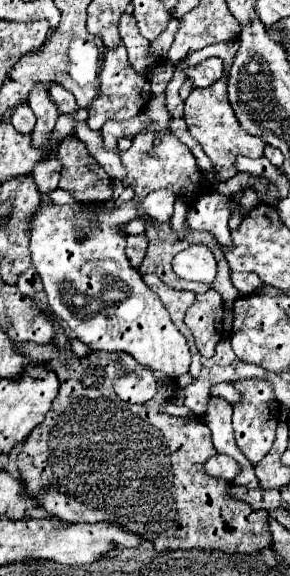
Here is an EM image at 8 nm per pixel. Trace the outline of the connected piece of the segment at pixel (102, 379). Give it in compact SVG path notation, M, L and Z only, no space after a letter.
M92 351L82 359L50 359L46 363L46 369L56 373L60 391L50 413L42 425L28 435L18 455L18 471L22 475L26 493L34 497L50 515L56 515L62 521L116 523L124 531L132 531L150 541L156 551L210 547L224 553L250 555L270 547L272 539L268 533L268 513L256 511L248 503L232 499L228 495L228 481L204 475L204 461L216 455L206 423L200 419L184 419L160 413L160 395L154 395L154 399L142 405L132 405L118 399L112 383L126 371L120 371L116 361L122 361L126 371L136 367L130 355L110 351Z

